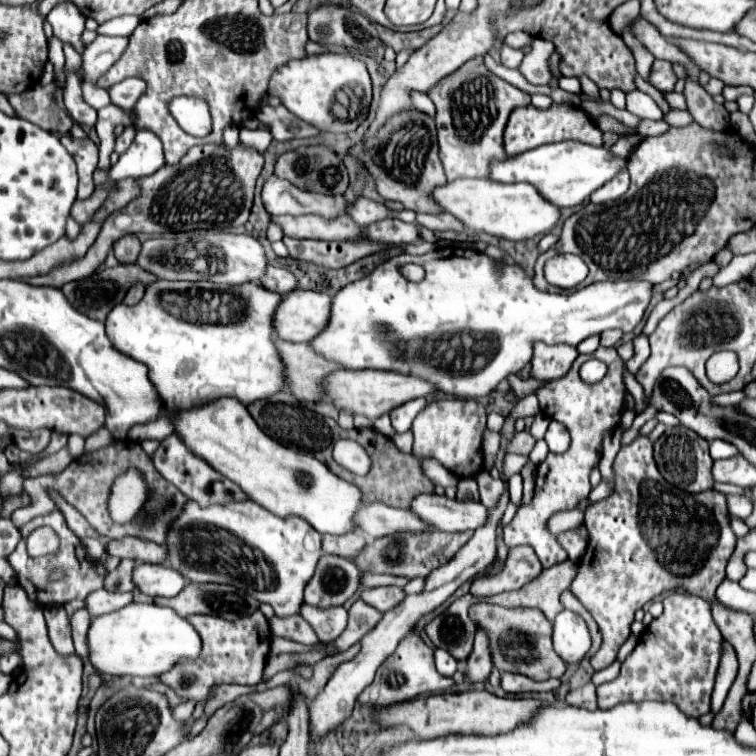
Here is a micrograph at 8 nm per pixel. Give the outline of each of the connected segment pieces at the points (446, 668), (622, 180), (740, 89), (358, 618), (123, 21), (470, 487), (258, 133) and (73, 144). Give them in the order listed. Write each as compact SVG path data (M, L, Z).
M436 648L434 650L434 662L436 662L436 670L444 676L452 676L456 672L456 660L446 650Z
M622 172L622 174L618 174L618 176L616 176L612 182L604 184L602 188L598 188L598 190L596 190L596 192L590 196L590 202L594 202L594 204L612 202L614 198L618 198L618 196L626 194L628 186L630 186L630 178L628 178L628 172Z
M726 85L722 95L727 101L736 101L741 95L746 93L753 94L754 90L748 86L729 86Z
M356 600L352 604L352 608L348 610L348 628L344 630L344 634L338 636L336 648L340 652L348 650L352 644L360 642L364 634L368 634L380 620L382 620L382 612L378 612L376 608L368 606L364 600Z
M120 16L100 24L96 32L104 36L130 36L138 24L140 24L138 16Z
M460 478L458 482L458 494L456 496L468 496L468 498L478 498L478 484L474 478Z
M240 130L240 142L244 142L246 148L252 148L256 152L264 152L272 140L272 134L268 130Z
M64 134L60 138L62 146L72 154L78 166L78 198L88 198L94 192L94 182L92 182L92 172L96 170L98 164L98 146L90 138L72 138L70 134Z

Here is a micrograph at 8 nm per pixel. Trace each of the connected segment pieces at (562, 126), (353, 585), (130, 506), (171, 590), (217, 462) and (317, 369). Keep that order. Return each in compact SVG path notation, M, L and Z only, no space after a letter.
M552 104L546 110L540 110L536 106L522 106L516 108L510 114L508 126L504 130L504 148L508 156L518 156L526 150L538 148L542 144L550 144L550 142L560 142L560 140L578 140L578 142L586 142L592 146L604 146L604 138L602 138L602 130L590 120L590 116L580 110L574 104Z
M322 554L312 582L304 590L304 602L316 608L342 606L360 586L360 570L352 560Z
M128 470L124 476L116 478L110 494L110 516L114 522L130 522L138 508L144 504L146 486L136 470Z
M140 564L134 570L134 584L148 596L176 596L184 590L188 580L162 564Z
M220 398L214 406L174 414L174 424L176 434L184 438L192 452L200 454L212 468L244 488L250 500L272 514L280 518L298 516L320 534L342 536L358 530L356 514L364 506L362 490L332 474L328 466L316 458L298 454L268 438L252 420L246 406L240 406L236 398Z
M278 340L280 356L288 366L290 392L304 402L316 402L324 398L324 378L340 366L316 354L310 344L292 344Z

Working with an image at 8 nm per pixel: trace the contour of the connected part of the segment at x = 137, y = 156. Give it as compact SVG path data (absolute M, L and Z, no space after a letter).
M136 130L132 146L120 156L118 164L110 168L110 180L150 176L164 166L162 142L150 130Z

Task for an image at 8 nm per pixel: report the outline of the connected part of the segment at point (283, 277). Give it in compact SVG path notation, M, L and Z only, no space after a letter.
M270 266L268 274L260 282L264 282L264 286L268 286L268 290L276 290L278 294L288 294L294 288L298 288L296 276L290 270L276 268L276 266Z

